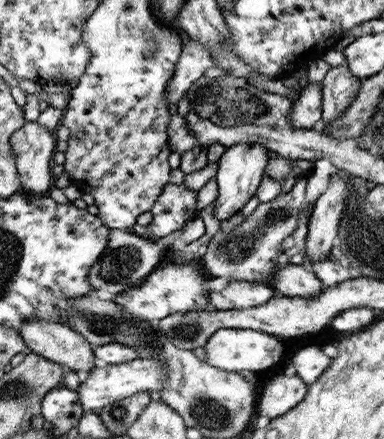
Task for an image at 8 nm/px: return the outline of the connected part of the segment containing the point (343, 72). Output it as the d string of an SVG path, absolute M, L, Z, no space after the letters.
M347 65L332 67L320 83L323 90L323 118L319 129L326 134L333 134L335 120L349 109L356 99L363 80L354 77Z

